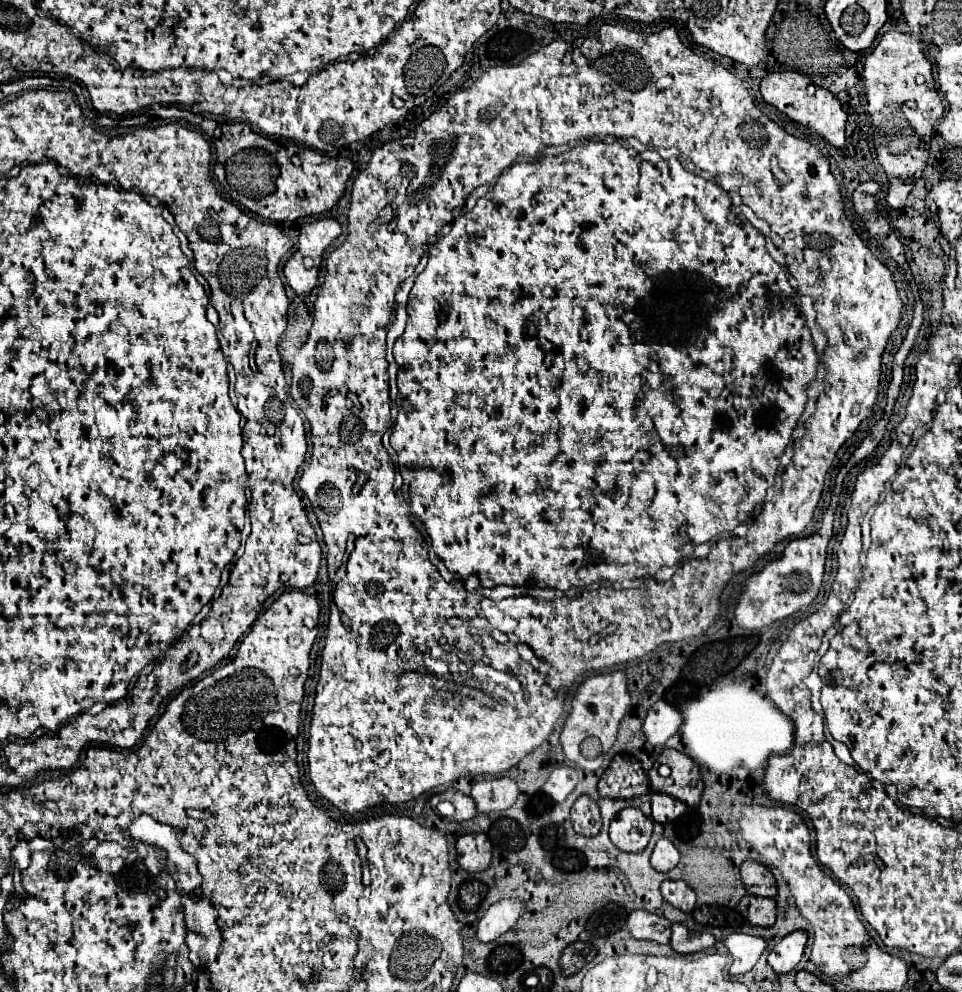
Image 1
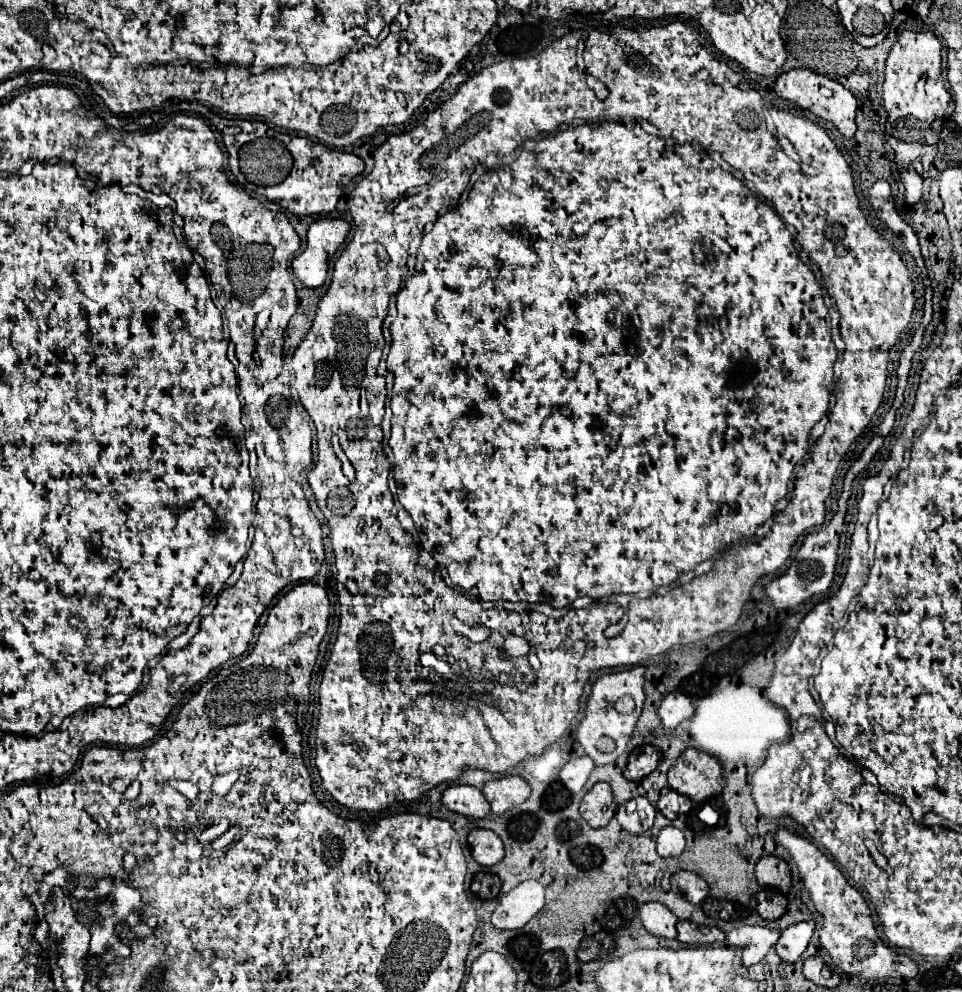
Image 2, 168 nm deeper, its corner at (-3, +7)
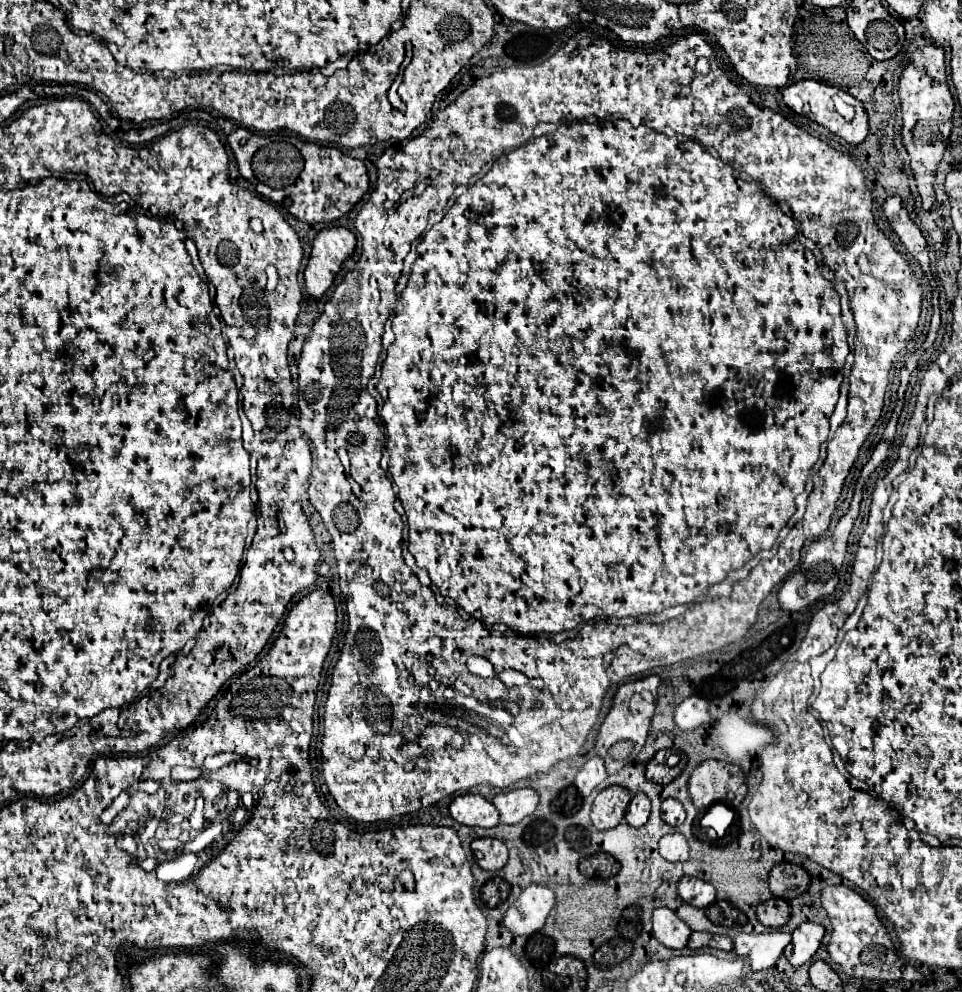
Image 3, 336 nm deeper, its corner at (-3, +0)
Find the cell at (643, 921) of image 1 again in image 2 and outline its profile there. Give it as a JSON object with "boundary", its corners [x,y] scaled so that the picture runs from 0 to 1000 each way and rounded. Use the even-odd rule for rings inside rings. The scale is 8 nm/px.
{"boundary":[[[672,910],[665,916],[665,928],[669,936],[682,945],[701,947],[703,945],[703,930],[705,924],[686,910]]]}

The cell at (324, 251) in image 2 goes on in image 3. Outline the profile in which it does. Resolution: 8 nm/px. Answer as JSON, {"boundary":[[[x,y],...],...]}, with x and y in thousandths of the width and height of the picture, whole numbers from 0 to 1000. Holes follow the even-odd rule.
{"boundary":[[[339,230],[333,232],[326,246],[320,268],[316,272],[318,292],[326,300],[335,300],[335,296],[345,288],[347,278],[353,274],[360,260],[368,256],[370,238],[362,230]]]}

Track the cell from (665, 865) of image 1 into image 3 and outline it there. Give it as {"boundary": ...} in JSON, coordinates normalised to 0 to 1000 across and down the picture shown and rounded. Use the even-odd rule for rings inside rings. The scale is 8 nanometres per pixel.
{"boundary":[[[707,839],[692,841],[686,847],[686,861],[696,869],[715,867],[715,849],[713,849],[711,841],[707,841]]]}

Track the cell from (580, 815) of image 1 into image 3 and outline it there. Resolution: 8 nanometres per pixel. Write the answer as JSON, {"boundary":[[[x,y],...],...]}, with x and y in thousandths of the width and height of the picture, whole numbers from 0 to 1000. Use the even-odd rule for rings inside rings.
{"boundary":[[[632,792],[620,802],[617,815],[615,815],[615,829],[622,837],[634,837],[642,833],[651,821],[653,808],[657,806],[657,800],[649,792]]]}

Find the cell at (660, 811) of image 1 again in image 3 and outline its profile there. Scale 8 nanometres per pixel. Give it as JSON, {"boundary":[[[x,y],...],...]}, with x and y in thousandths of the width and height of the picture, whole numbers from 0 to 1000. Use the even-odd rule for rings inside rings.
{"boundary":[[[694,804],[688,808],[688,827],[696,833],[707,833],[713,825],[711,813],[703,804]]]}

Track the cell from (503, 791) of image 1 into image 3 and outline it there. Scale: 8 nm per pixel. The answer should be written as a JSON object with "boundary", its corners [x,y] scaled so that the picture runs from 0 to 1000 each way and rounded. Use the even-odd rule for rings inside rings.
{"boundary":[[[538,794],[526,800],[516,800],[511,810],[520,819],[522,831],[538,831],[559,813],[559,800],[553,794]]]}

